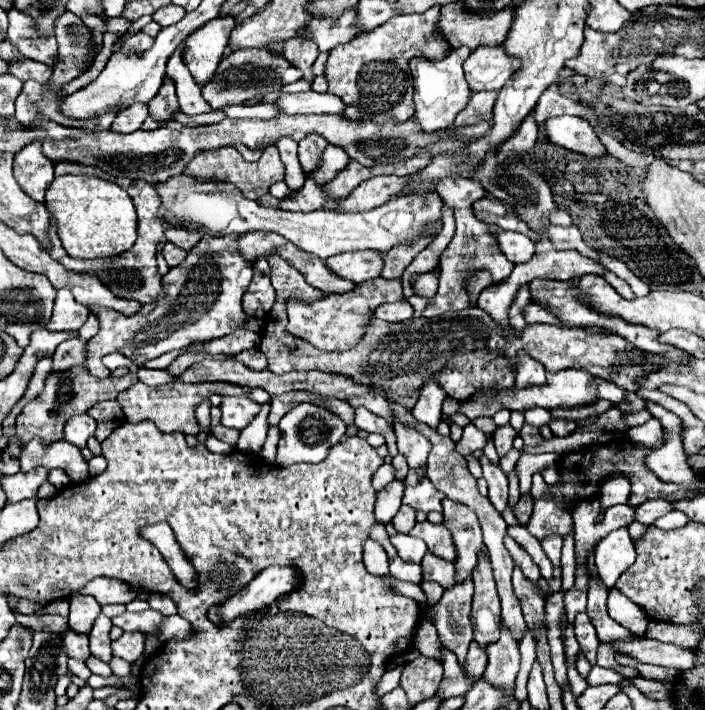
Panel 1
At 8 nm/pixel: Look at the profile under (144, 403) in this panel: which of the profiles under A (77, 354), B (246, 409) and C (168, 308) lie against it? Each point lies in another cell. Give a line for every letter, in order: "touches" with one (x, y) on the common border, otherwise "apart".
A: apart
B: touches (233, 395)
C: apart

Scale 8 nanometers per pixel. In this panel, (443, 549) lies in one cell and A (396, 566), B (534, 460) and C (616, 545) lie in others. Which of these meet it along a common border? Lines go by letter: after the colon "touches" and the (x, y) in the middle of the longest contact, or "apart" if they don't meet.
A: apart
B: apart
C: apart

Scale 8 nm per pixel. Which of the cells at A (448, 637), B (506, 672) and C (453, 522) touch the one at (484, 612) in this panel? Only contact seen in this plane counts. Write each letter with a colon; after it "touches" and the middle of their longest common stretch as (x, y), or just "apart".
A: touches (470, 607)
B: touches (498, 636)
C: touches (477, 560)

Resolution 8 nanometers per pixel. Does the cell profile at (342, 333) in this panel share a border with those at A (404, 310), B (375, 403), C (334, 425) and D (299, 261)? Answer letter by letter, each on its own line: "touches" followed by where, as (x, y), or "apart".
A: touches (384, 303)
B: apart
C: apart
D: touches (344, 292)

